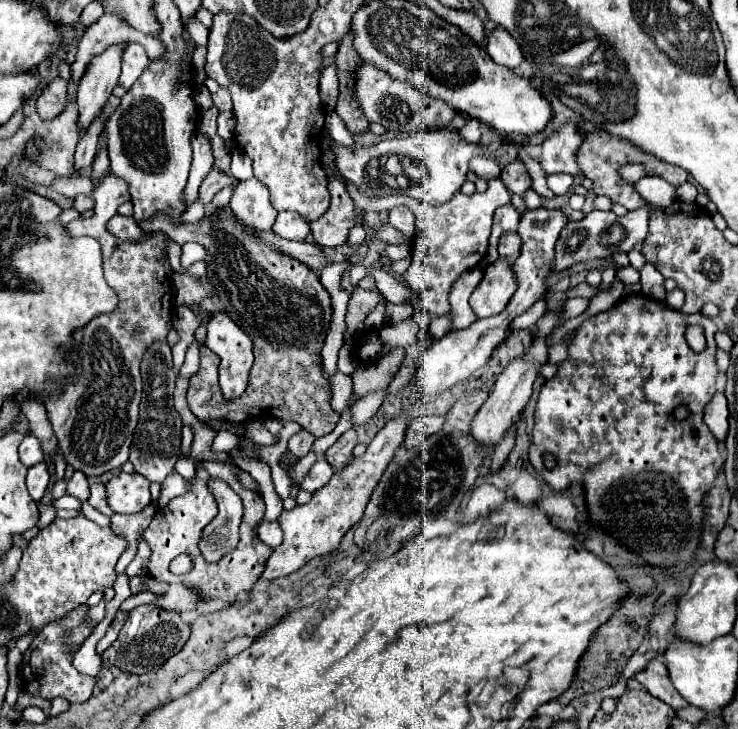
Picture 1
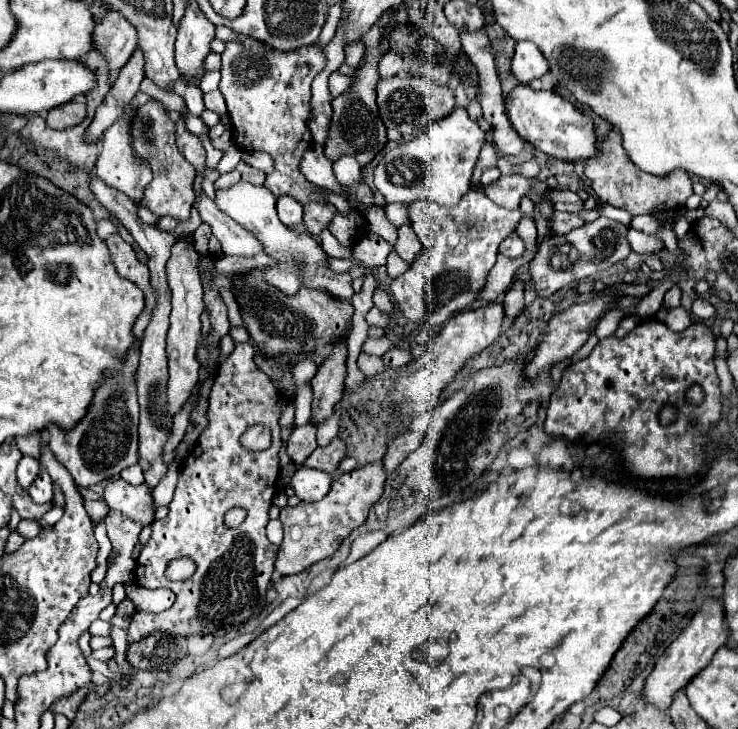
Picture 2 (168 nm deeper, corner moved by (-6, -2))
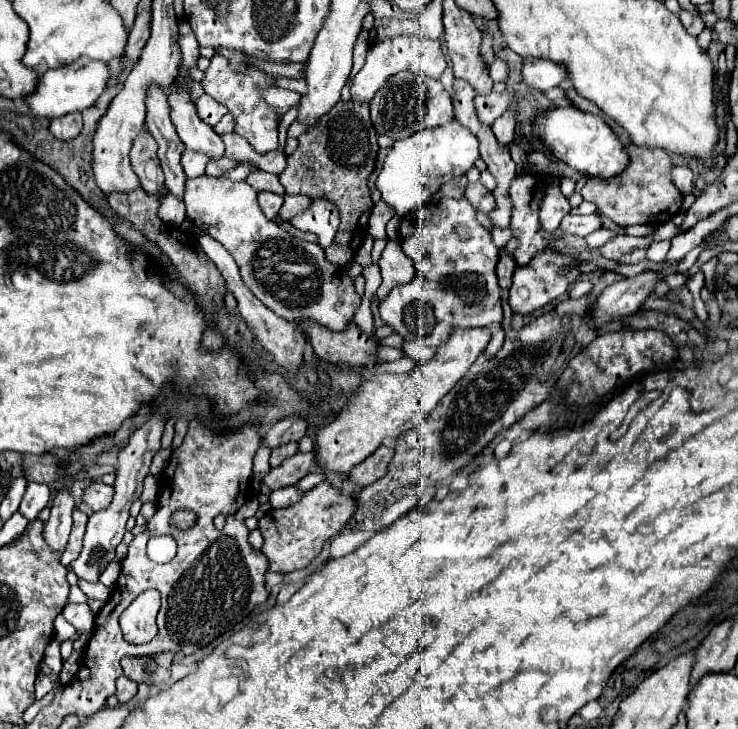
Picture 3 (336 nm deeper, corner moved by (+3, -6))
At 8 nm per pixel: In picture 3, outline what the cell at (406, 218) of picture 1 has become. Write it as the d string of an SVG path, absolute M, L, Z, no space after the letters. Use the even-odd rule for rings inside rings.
M389 240L381 260L379 260L379 268L383 274L383 282L377 290L377 300L383 300L393 286L397 284L407 284L413 274L415 274L415 264L409 256L405 256L405 252L401 250L401 244L395 240Z

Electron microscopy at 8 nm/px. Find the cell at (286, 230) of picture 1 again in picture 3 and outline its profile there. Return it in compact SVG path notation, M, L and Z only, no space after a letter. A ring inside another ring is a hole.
M259 192L257 194L257 202L263 210L263 214L269 218L269 220L275 220L277 218L277 212L283 204L283 196L279 194L273 194L273 192Z

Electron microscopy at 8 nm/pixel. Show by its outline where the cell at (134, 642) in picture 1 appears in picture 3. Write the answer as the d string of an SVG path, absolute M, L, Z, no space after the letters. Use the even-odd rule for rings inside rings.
M157 654L157 656L143 656L143 658L123 658L121 668L127 678L135 680L137 684L153 684L153 682L169 682L171 676L171 662L173 654Z

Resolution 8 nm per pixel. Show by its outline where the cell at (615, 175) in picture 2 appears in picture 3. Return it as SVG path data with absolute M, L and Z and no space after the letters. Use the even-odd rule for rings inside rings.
M627 146L627 154L631 158L631 166L617 178L591 178L581 190L583 198L595 202L599 214L611 218L617 226L659 224L671 220L683 204L683 194L671 182L671 158L665 150L641 150L639 146Z

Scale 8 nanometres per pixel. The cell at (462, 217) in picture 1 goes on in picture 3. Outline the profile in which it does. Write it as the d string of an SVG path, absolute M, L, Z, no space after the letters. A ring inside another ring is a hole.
M443 198L403 216L399 238L403 252L415 262L415 276L409 284L395 286L379 304L381 320L403 340L419 340L437 348L451 338L453 328L501 322L501 288L495 276L499 250L491 242L491 232L477 222L475 212L465 198Z

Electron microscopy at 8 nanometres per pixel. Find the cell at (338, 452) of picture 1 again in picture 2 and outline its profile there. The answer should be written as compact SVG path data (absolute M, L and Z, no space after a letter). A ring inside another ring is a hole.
M334 438L326 448L316 448L304 466L326 470L328 474L336 474L338 464L344 456L346 456L346 444L342 442L342 438Z

